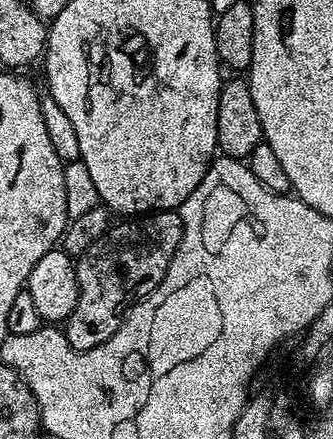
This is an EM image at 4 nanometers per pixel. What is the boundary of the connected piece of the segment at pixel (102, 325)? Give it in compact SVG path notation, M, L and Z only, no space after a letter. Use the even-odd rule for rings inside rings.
M156 211L146 215L135 215L130 219L123 219L118 223L112 224L89 251L75 261L77 271L77 283L79 284L79 294L77 295L77 307L69 314L65 322L65 332L67 342L77 351L89 351L105 339L109 339L121 327L123 318L129 310L148 297L165 279L165 271L169 271L169 263L181 243L183 234L183 220L175 211Z

